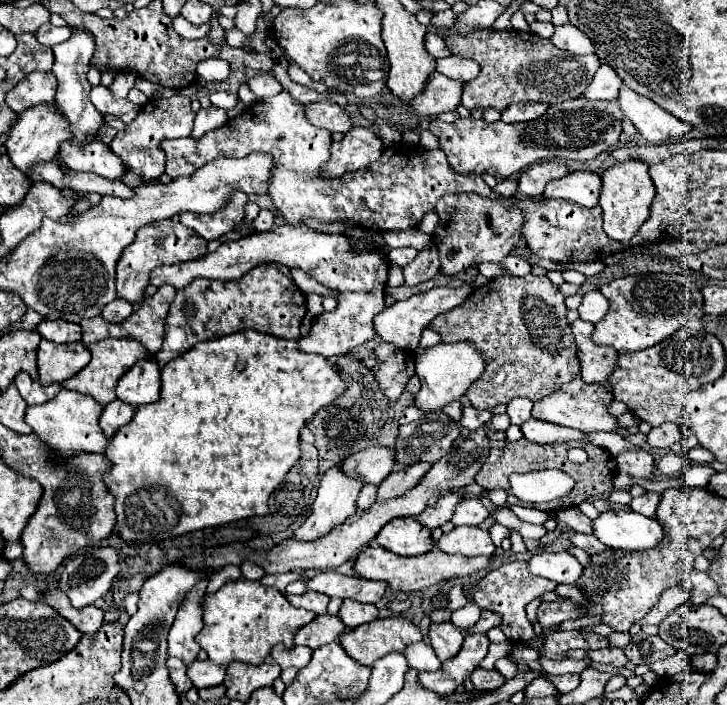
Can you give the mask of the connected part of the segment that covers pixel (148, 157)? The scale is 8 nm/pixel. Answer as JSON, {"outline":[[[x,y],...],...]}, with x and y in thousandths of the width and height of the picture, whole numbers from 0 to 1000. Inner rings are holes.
{"outline":[[[230,138],[230,140],[205,140],[202,149],[191,155],[191,163],[169,183],[161,186],[150,209],[169,226],[169,231],[194,254],[217,252],[227,244],[228,220],[220,210],[227,197],[242,197],[263,191],[268,160],[263,157],[260,138]]]}

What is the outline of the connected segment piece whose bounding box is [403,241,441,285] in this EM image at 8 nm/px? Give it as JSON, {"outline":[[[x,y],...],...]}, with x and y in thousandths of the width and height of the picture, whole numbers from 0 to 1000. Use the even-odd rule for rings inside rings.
{"outline":[[[593,342],[590,350],[585,350],[582,356],[574,359],[571,370],[565,370],[565,376],[554,379],[554,390],[557,390],[557,404],[576,404],[582,399],[590,399],[593,393],[601,390],[607,373],[604,373],[604,362],[601,362],[601,348],[598,342]]]}

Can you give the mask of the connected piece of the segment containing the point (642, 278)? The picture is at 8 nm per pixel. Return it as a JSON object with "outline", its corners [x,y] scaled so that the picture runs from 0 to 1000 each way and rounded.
{"outline":[[[865,390],[857,396],[843,396],[824,410],[840,430],[829,455],[818,461],[813,481],[821,489],[838,489],[857,498],[882,498],[890,495],[917,478],[923,478],[931,467],[945,464],[953,452],[967,452],[967,418],[964,410],[939,390]]]}

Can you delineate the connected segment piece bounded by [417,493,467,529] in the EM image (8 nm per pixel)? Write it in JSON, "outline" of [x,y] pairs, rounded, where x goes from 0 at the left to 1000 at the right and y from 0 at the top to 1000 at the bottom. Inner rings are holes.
{"outline":[[[618,699],[618,702],[612,702],[612,705],[607,705],[601,713],[590,716],[574,736],[576,736],[582,745],[587,745],[590,750],[607,748],[612,739],[620,736],[620,730],[623,730],[629,713],[631,713],[634,708],[640,708],[640,705],[642,705],[640,699]]]}

